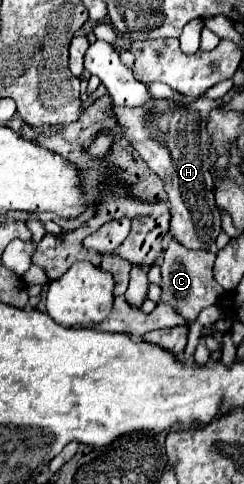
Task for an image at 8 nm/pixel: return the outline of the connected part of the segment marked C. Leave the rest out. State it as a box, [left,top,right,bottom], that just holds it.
[159,238,225,322]

